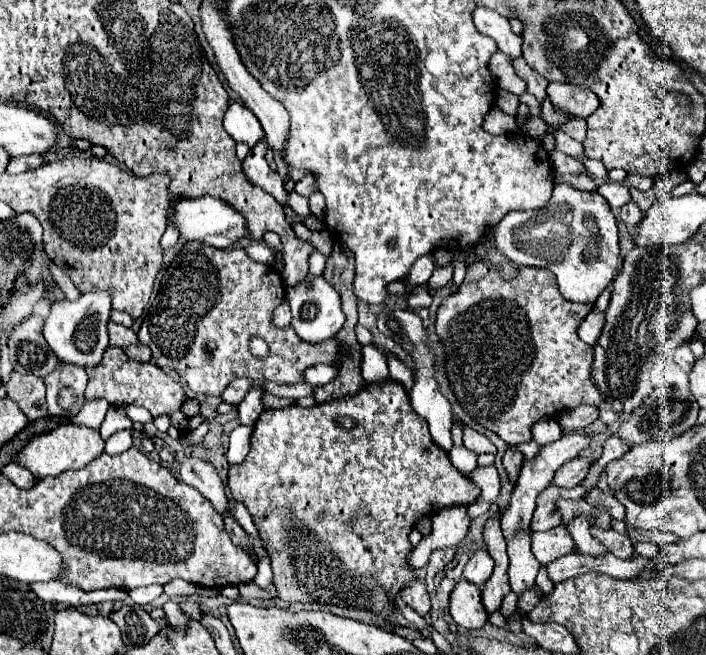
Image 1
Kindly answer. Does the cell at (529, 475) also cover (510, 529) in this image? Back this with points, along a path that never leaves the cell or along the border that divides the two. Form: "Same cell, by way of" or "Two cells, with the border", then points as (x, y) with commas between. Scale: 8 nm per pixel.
Same cell, by way of (515, 503)

